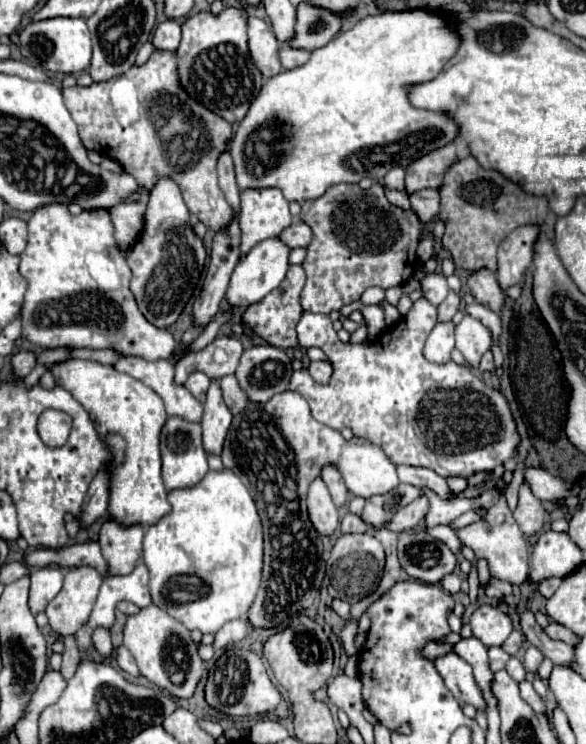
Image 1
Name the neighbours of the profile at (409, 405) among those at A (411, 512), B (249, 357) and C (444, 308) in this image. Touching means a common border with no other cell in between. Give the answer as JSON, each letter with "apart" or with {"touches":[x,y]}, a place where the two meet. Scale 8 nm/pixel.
{"A":"apart","B":{"touches":[289,379]},"C":{"touches":[436,314]}}

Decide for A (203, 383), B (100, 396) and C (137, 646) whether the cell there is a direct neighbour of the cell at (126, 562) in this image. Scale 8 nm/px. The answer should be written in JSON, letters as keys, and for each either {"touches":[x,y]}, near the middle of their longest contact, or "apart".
{"A":"apart","B":{"touches":[127,525]},"C":"apart"}

